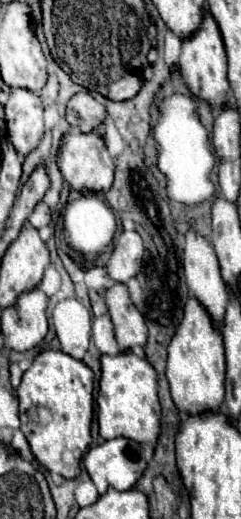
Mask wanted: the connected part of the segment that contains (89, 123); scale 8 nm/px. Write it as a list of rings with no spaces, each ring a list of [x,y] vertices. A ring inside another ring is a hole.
[[[76,93],[66,105],[66,119],[72,129],[82,133],[94,131],[106,117],[104,105],[100,105],[90,93]]]

